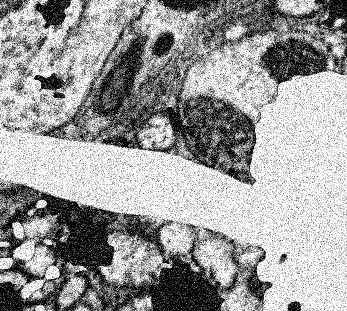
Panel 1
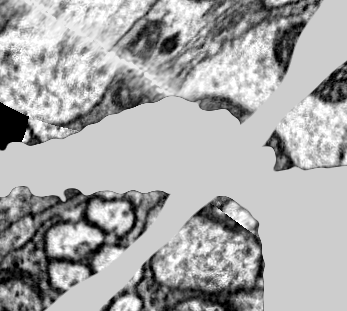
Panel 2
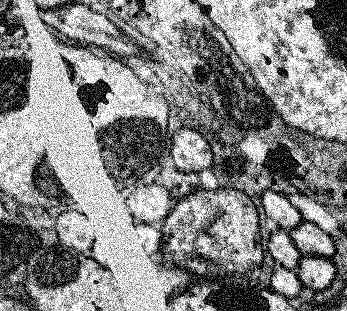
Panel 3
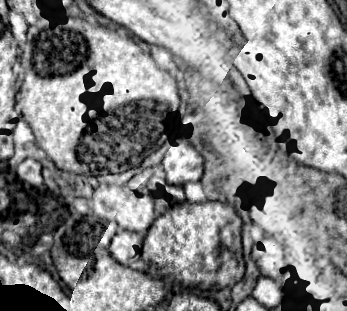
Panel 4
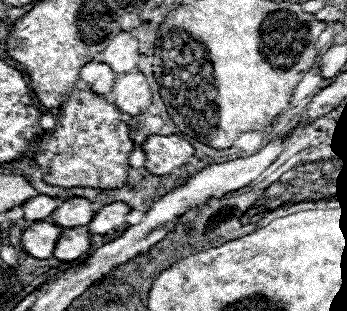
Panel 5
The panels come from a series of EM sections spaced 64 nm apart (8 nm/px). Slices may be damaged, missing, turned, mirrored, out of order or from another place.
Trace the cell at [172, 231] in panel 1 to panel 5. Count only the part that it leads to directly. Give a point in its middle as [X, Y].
[131, 93]

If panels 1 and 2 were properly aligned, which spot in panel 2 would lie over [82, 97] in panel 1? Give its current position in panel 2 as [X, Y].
[114, 81]

